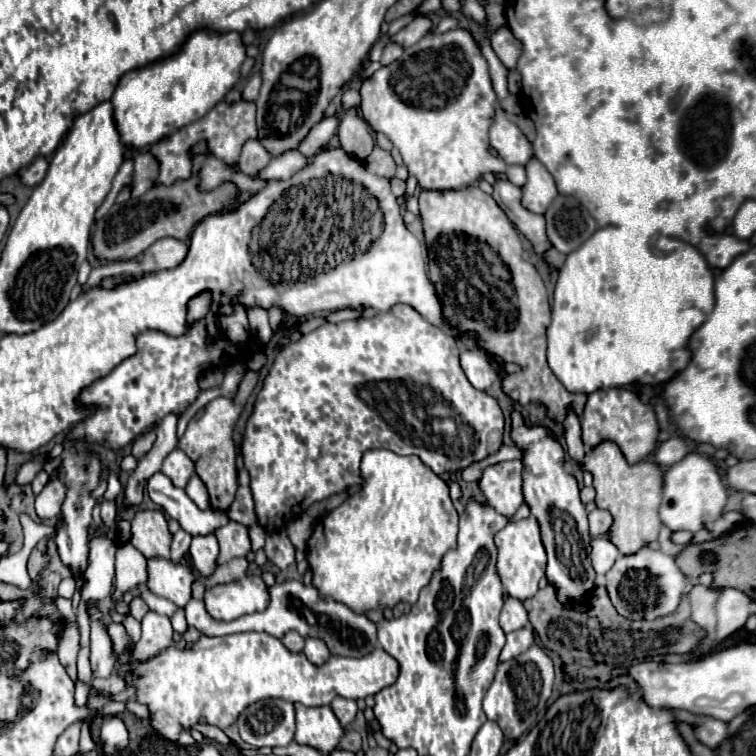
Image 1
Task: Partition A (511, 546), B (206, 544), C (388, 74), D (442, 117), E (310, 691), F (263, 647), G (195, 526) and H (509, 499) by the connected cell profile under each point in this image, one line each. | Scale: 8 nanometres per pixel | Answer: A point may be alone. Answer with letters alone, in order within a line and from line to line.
A
B
C D
E F
G
H

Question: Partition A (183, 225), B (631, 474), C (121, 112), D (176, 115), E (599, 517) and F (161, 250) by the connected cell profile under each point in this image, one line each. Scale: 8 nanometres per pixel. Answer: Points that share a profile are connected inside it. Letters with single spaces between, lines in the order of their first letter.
A
B
C D
E
F

